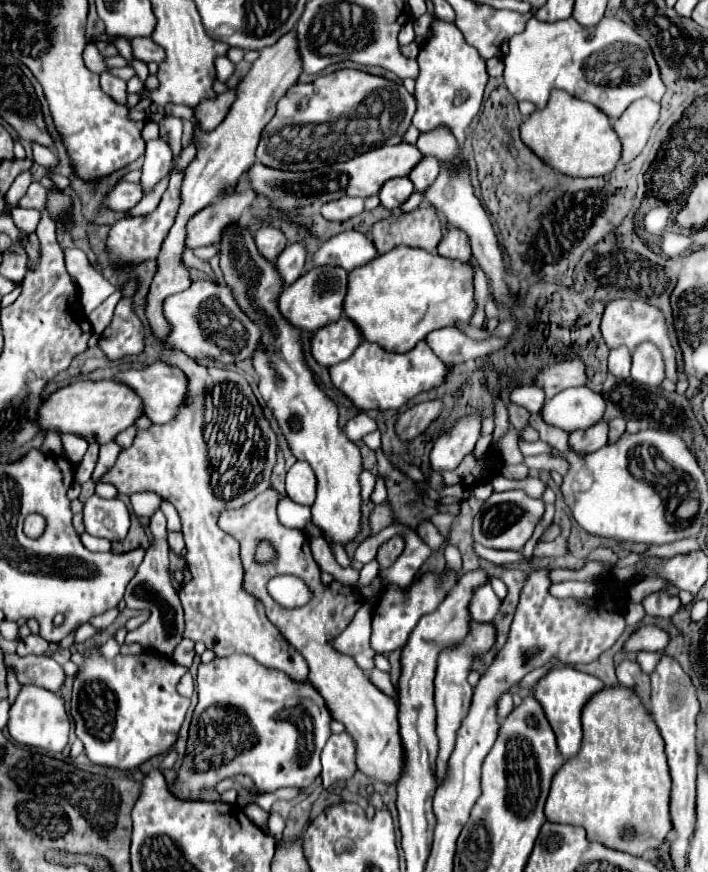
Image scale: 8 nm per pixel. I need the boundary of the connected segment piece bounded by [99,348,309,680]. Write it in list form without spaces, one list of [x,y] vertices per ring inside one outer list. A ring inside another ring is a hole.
[[[163,348],[161,360],[179,366],[189,376],[187,404],[175,420],[139,430],[133,446],[121,452],[117,464],[99,482],[115,484],[127,496],[153,490],[177,508],[187,544],[185,560],[193,576],[179,590],[187,606],[187,638],[203,642],[217,656],[247,654],[263,666],[287,672],[293,680],[307,680],[309,668],[303,656],[267,620],[263,602],[243,592],[239,542],[231,540],[217,526],[217,518],[227,504],[249,504],[249,500],[267,490],[277,456],[275,432],[263,418],[261,406],[241,374],[199,366],[183,352],[171,348]],[[221,424],[227,424],[227,434]],[[207,440],[213,444],[211,450]]]

